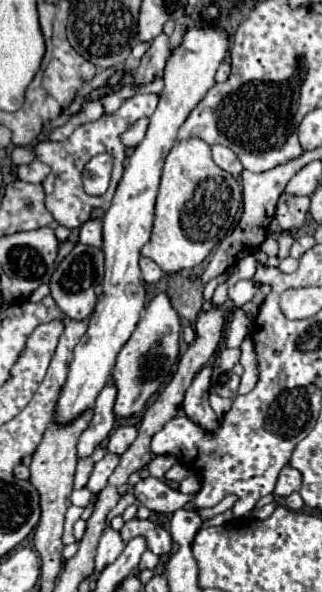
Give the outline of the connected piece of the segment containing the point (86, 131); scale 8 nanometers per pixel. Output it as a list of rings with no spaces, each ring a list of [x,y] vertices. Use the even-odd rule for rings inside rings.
[[[136,93],[134,97],[126,99],[120,105],[120,109],[114,111],[112,115],[102,115],[98,121],[84,123],[84,125],[76,127],[74,133],[68,139],[58,141],[58,143],[54,143],[54,141],[38,141],[32,147],[34,157],[40,159],[42,163],[46,163],[52,169],[50,177],[46,177],[42,185],[44,185],[44,191],[46,191],[46,207],[60,225],[64,225],[68,229],[76,229],[76,227],[80,227],[80,223],[90,219],[92,209],[96,209],[96,207],[108,209],[110,207],[110,199],[114,195],[116,183],[120,181],[120,175],[124,171],[124,159],[128,157],[126,145],[122,143],[120,135],[124,131],[128,131],[138,119],[150,117],[152,111],[156,109],[156,103],[158,103],[158,95],[154,95],[154,93]],[[98,153],[110,153],[114,157],[114,171],[112,171],[110,189],[100,197],[90,197],[90,195],[86,195],[86,191],[82,187],[82,169]]]

